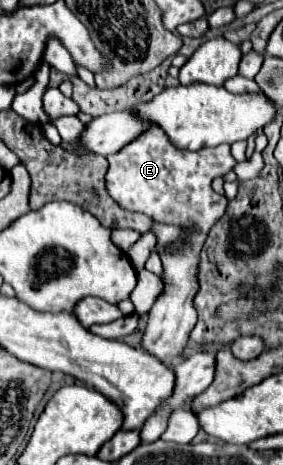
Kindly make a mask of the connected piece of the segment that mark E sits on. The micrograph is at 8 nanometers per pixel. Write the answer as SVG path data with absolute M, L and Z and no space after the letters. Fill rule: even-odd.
M150 127L130 141L124 149L108 157L110 169L106 173L106 189L110 197L126 211L144 213L156 223L176 225L188 233L178 241L178 251L164 251L162 257L162 275L164 285L156 303L148 313L148 327L144 333L144 349L172 367L172 361L182 353L188 343L188 335L196 325L194 295L198 293L198 265L200 249L208 237L212 225L226 213L228 199L214 193L212 181L218 175L232 171L236 165L230 145L206 147L200 151L180 151L176 149L166 133L158 127Z

